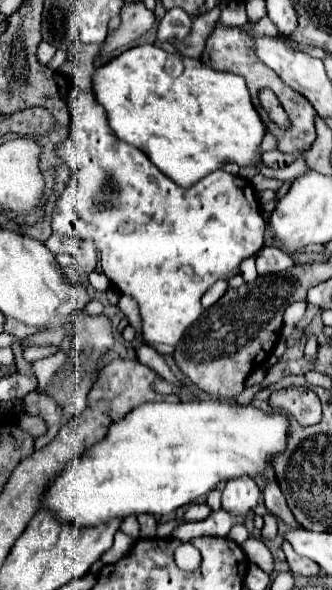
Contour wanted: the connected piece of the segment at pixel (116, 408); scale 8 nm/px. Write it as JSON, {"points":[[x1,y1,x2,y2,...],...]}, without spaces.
{"points":[[112,360,108,366,100,370,100,376,88,394,88,404,102,400,102,398,110,400,110,418,116,422,116,420,122,420,136,406,142,406,146,402,178,402,178,396,174,394,160,396,152,390,152,382,156,382,158,378,160,376,154,370,140,364,138,360]]}

